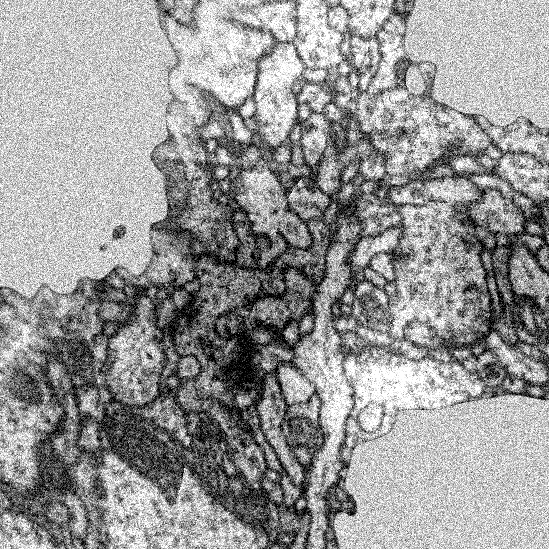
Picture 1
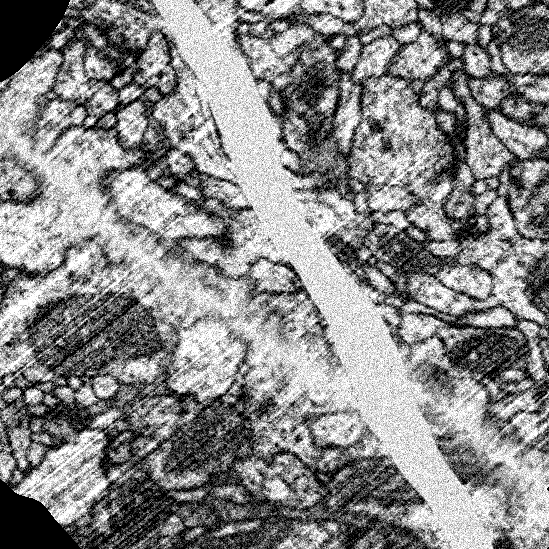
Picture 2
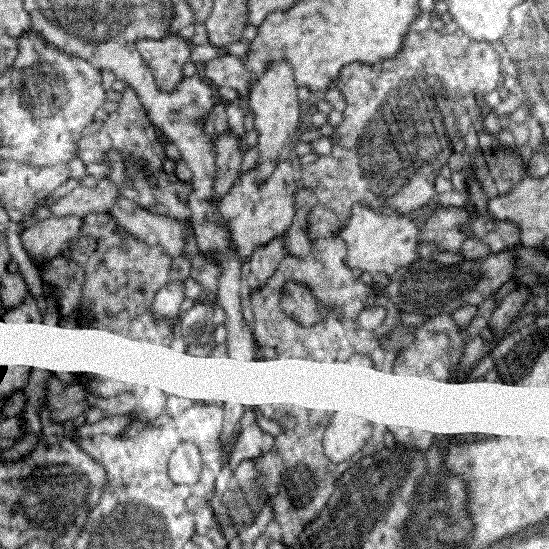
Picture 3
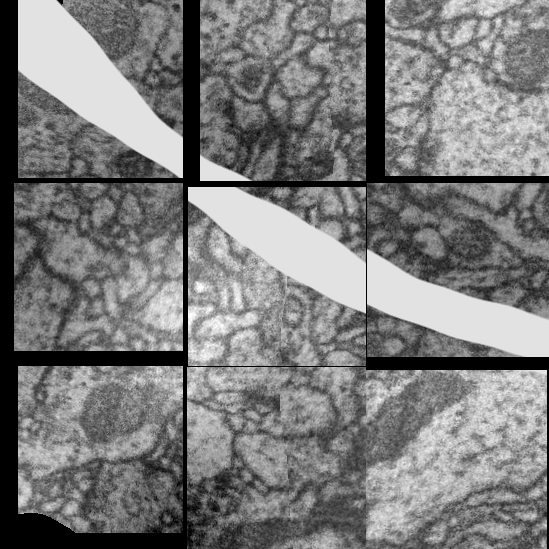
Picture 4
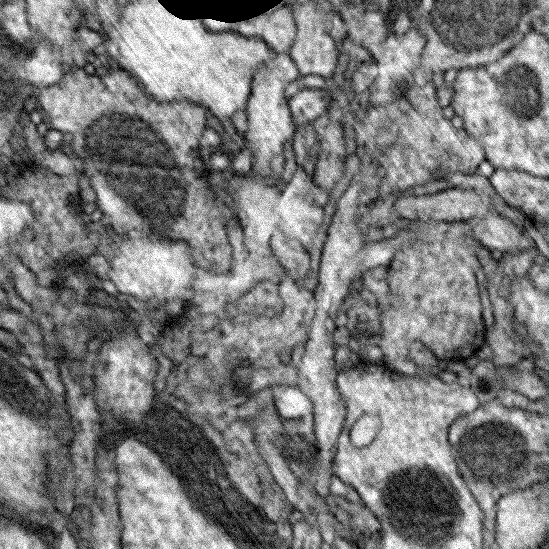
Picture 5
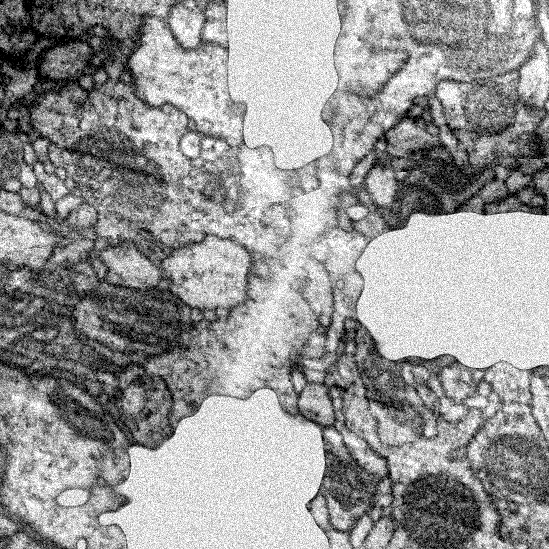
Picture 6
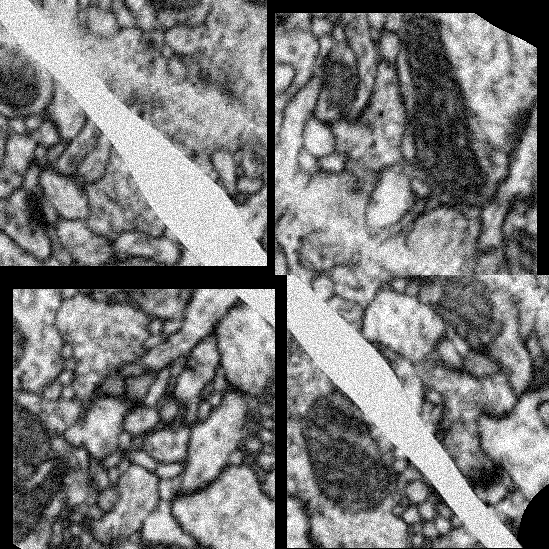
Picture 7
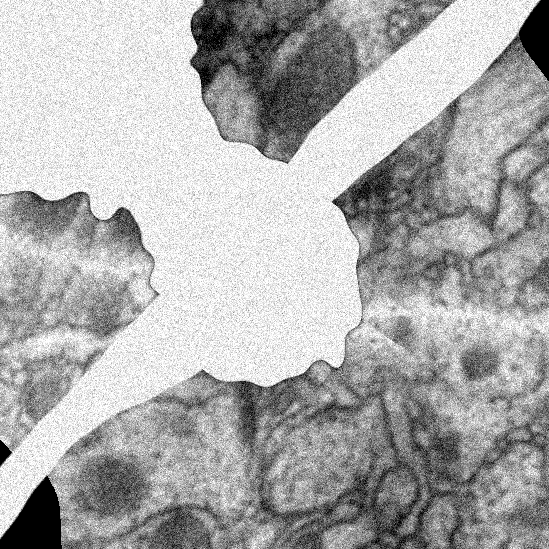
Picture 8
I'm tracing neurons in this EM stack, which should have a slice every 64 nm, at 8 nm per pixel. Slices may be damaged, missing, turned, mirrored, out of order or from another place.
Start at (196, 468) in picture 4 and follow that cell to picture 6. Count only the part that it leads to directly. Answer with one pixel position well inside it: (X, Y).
(210, 276)

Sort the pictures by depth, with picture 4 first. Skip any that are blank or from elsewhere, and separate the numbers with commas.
4, 8, 1, 5, 7, 3, 2, 6

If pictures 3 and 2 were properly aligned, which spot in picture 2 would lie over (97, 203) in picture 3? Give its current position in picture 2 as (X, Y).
(359, 76)

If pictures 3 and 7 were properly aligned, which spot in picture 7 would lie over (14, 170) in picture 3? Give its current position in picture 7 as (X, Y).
(0, 231)

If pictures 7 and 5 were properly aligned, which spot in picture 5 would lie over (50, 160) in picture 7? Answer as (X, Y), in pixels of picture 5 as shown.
(533, 263)

